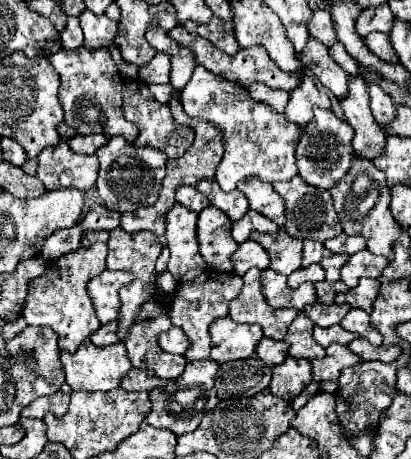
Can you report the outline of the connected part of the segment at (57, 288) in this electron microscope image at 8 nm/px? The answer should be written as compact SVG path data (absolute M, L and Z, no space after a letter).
M96 243L94 247L80 247L74 253L68 253L56 261L48 261L46 273L30 281L28 287L22 311L28 325L50 327L52 331L58 333L58 347L74 353L80 347L80 343L100 327L86 285L90 283L90 279L98 277L106 269L104 263L106 263L106 243Z

